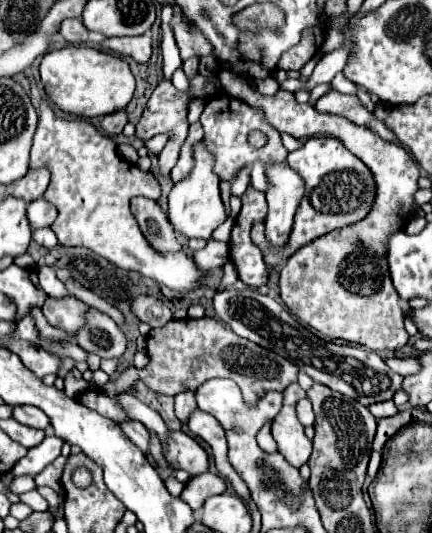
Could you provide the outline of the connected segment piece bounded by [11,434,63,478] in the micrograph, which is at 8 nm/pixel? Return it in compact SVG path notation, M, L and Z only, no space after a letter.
M47 434L45 440L31 448L27 452L27 456L23 460L19 460L15 464L15 468L11 470L11 474L17 478L17 476L37 476L43 472L45 466L49 466L61 452L61 446L63 446L63 440L59 440L59 436L55 434Z

